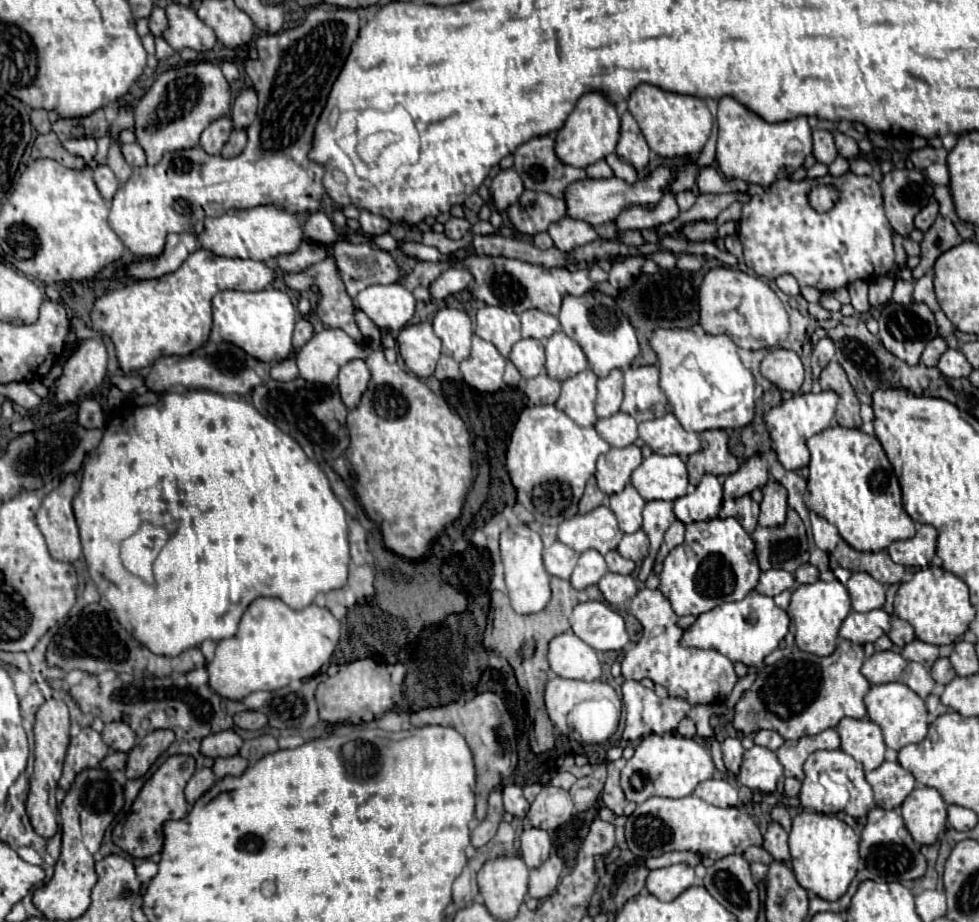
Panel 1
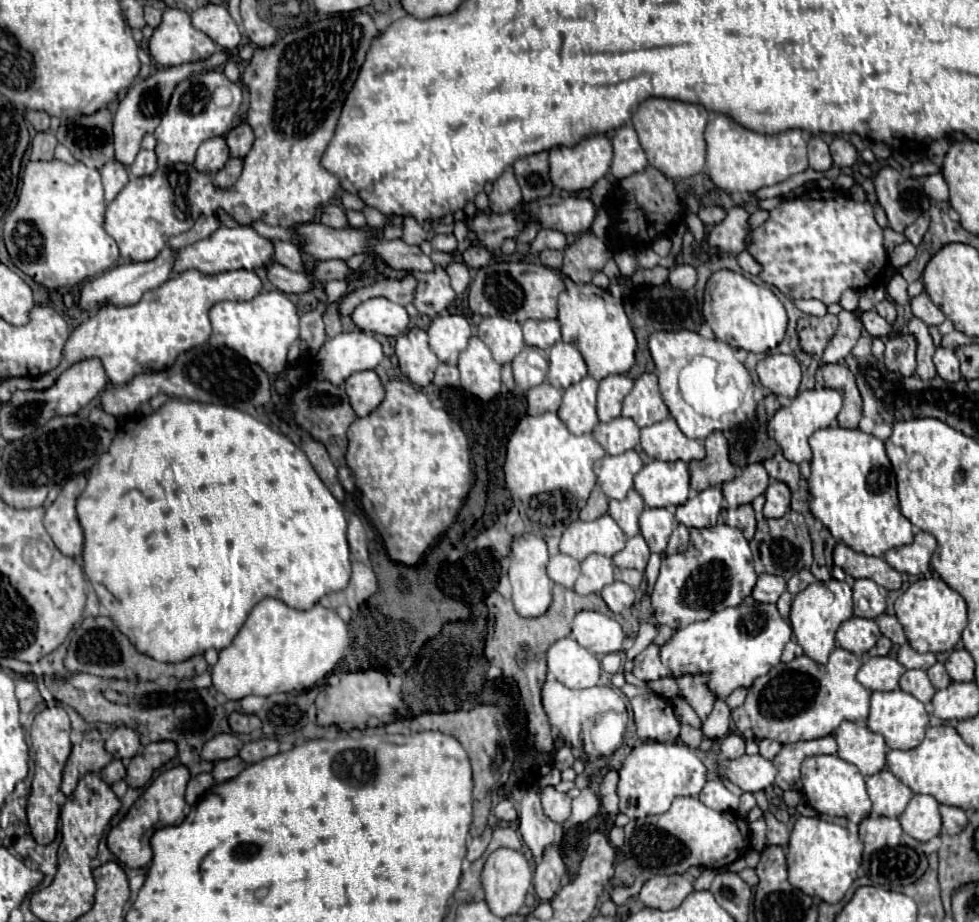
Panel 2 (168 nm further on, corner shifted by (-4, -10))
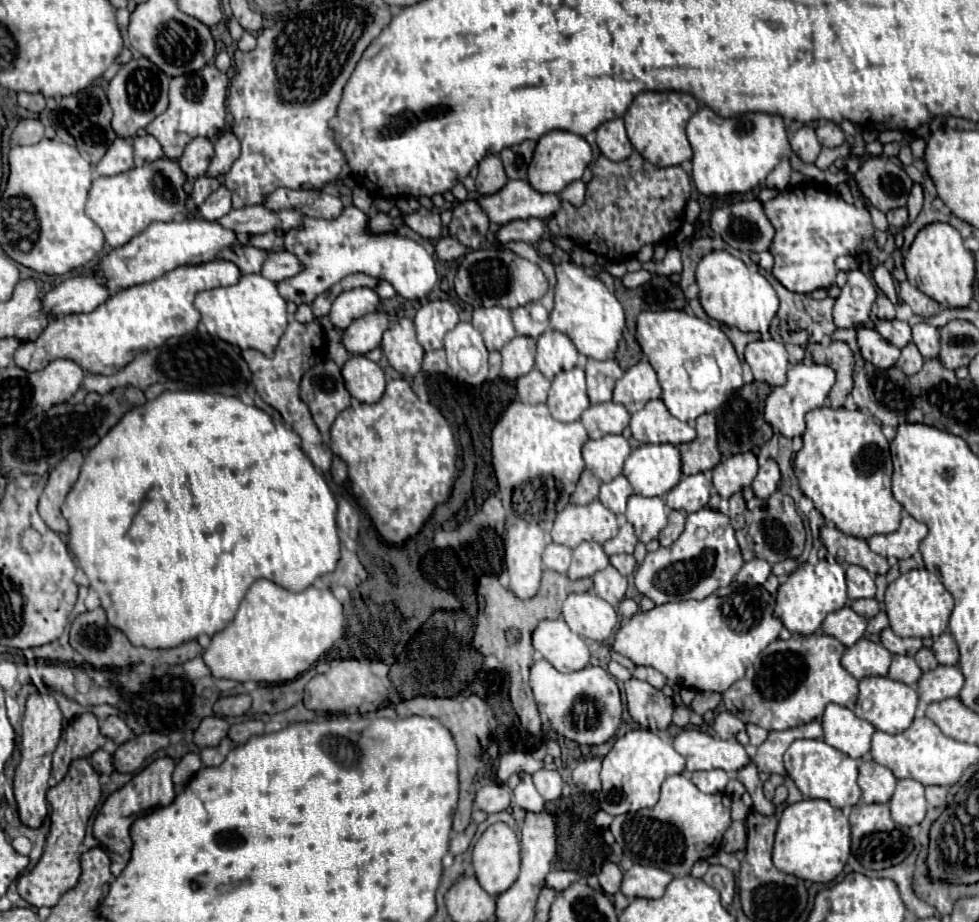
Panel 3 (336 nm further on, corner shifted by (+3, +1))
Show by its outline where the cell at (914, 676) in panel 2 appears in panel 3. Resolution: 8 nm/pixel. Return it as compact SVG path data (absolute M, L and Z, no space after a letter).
M894 655L888 677L894 681L902 681L906 685L916 685L916 681L922 677L922 669L916 665L916 661L908 655Z

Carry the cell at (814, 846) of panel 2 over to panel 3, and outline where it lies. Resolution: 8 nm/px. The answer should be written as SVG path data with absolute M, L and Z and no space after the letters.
M804 799L784 809L776 829L772 861L776 869L788 875L808 879L812 883L830 883L846 865L850 855L850 839L850 823L840 809L832 807L824 799Z

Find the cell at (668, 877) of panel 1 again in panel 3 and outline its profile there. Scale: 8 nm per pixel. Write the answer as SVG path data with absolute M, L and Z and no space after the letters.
M634 865L624 873L622 879L622 893L628 899L634 897L646 897L646 899L660 899L670 885L674 877L670 873L664 873L664 869L646 867L646 865Z

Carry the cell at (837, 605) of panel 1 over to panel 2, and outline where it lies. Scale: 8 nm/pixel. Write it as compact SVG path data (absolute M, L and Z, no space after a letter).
M831 578L829 582L813 582L803 592L799 592L793 598L789 622L793 628L793 634L797 638L797 644L803 648L807 656L811 656L815 662L825 664L827 656L835 648L835 632L841 622L849 620L853 616L853 600L851 600L851 586L847 582L839 582Z

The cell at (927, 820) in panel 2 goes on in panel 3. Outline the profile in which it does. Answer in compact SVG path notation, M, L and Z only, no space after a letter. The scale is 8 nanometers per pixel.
M900 779L890 799L890 811L892 819L900 825L912 827L922 823L922 819L926 817L924 785L914 779Z

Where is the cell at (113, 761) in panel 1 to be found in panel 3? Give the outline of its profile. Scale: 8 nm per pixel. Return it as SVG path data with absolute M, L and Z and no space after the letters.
M98 749L96 753L90 755L90 763L92 767L98 771L98 773L106 773L110 775L114 771L114 765L112 765L112 755L106 753L104 749Z

